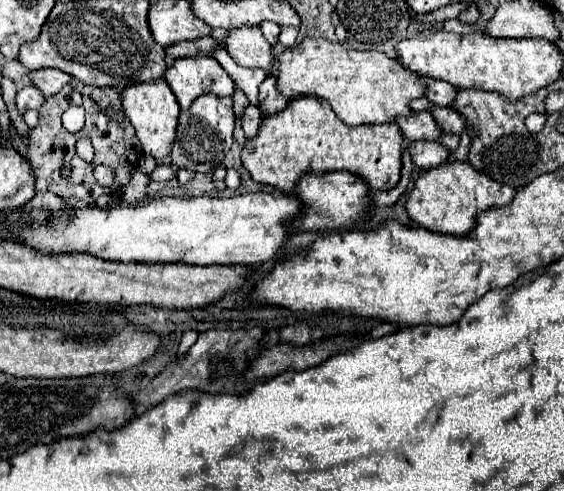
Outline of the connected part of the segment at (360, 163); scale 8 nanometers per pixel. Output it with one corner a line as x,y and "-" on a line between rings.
298,97
288,101
286,109
264,117
256,137
246,139
242,147
242,165
256,183
278,187
290,193
306,171
350,171
362,177
374,191
396,187
402,167
402,135
396,123
380,125
344,125
324,99

